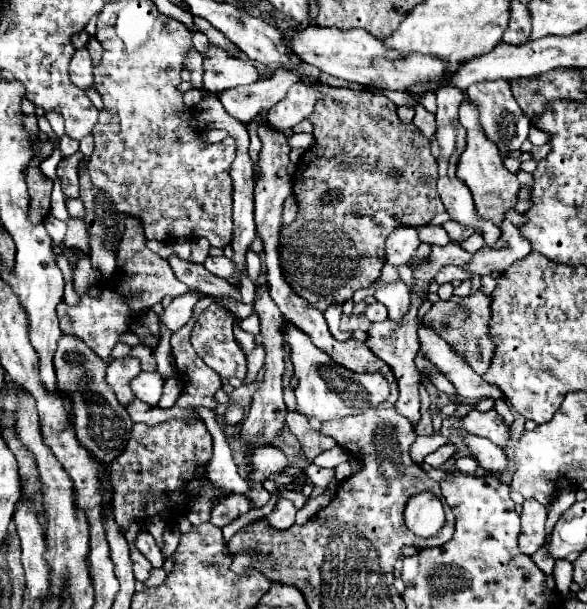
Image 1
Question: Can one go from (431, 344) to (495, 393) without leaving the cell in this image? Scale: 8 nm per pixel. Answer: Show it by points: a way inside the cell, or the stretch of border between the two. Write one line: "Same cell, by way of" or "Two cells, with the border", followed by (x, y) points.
Same cell, by way of (478, 391)

